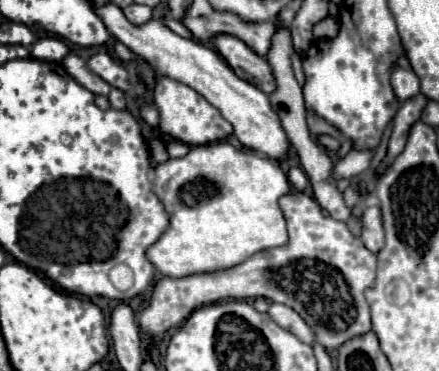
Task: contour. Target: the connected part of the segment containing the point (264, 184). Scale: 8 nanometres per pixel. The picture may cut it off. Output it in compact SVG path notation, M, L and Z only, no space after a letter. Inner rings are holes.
M215 142L209 146L193 146L187 156L171 158L163 164L157 164L151 172L151 178L153 192L157 194L169 216L169 228L155 244L147 248L147 258L163 276L183 278L189 274L231 268L241 264L255 252L283 246L287 242L285 218L277 200L287 194L291 186L279 164L269 158L239 152L229 142Z

